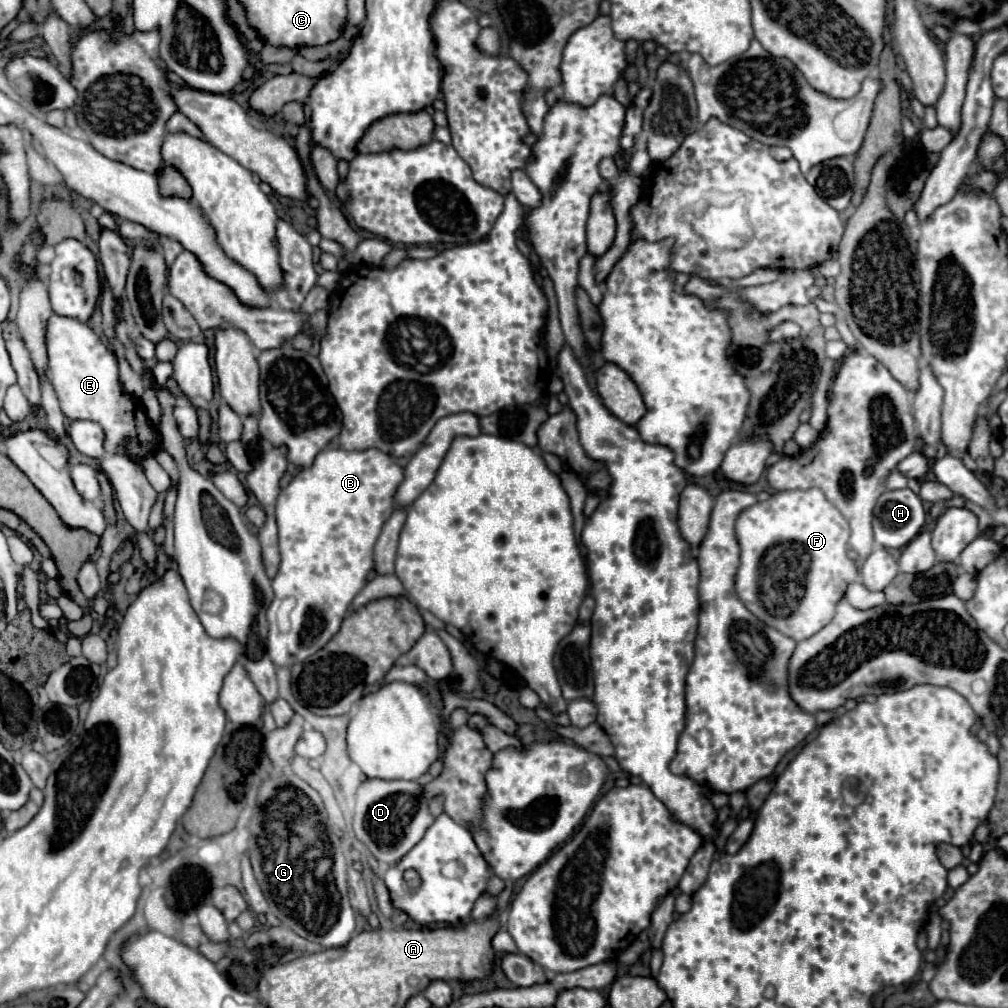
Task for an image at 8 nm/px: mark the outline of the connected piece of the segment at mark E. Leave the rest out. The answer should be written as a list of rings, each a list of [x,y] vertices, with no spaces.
[[[54,313],[46,323],[46,349],[48,371],[52,373],[52,383],[60,399],[62,413],[68,419],[90,419],[100,423],[106,433],[104,447],[108,453],[114,453],[114,447],[122,439],[128,439],[130,459],[140,461],[146,453],[152,453],[152,445],[158,443],[158,435],[154,427],[150,427],[140,399],[122,391],[116,355],[104,347],[100,337],[94,335],[86,323]]]

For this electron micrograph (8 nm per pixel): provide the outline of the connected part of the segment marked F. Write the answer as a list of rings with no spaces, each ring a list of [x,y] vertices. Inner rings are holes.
[[[820,489],[806,491],[780,491],[770,499],[746,509],[736,523],[740,543],[740,567],[736,573],[736,591],[742,603],[766,625],[790,635],[794,641],[808,639],[826,627],[836,613],[838,601],[844,597],[846,587],[858,579],[858,565],[848,557],[850,527],[844,515],[826,499]],[[810,587],[810,607],[798,607],[806,589]]]

